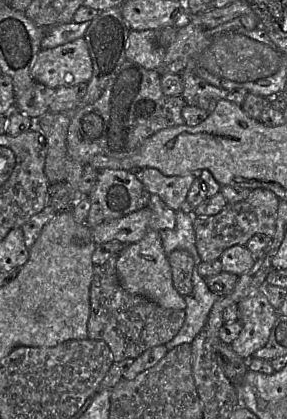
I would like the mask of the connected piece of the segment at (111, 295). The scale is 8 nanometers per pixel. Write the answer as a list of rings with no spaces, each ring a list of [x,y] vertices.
[[[114,255],[103,265],[94,266],[88,321],[88,339],[105,342],[113,363],[136,359],[150,348],[165,345],[185,322],[184,310],[165,309],[146,297],[126,292],[118,281],[117,259],[118,255]]]

